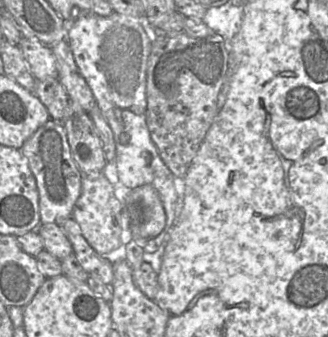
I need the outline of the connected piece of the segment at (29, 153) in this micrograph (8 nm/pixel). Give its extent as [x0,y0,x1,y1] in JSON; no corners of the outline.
[20,119,83,225]

